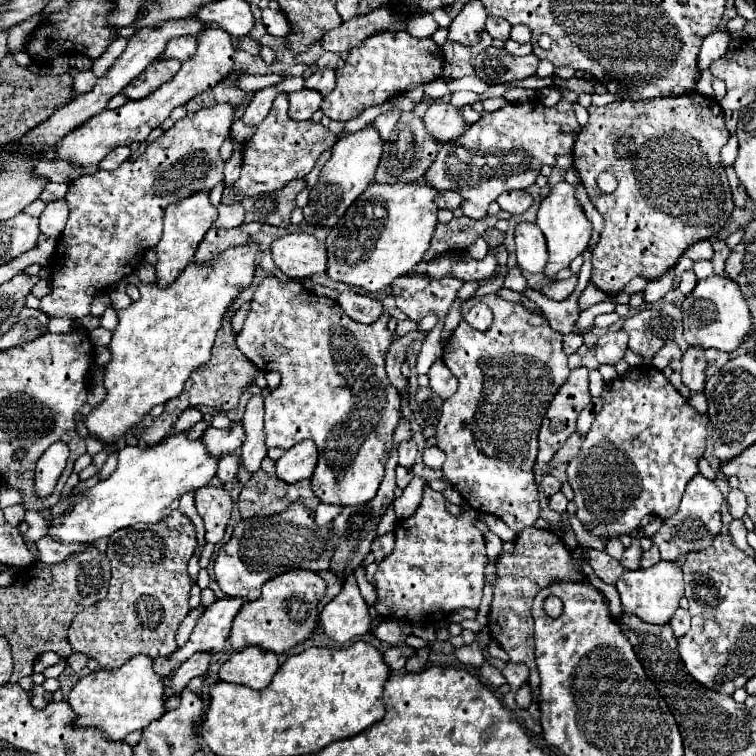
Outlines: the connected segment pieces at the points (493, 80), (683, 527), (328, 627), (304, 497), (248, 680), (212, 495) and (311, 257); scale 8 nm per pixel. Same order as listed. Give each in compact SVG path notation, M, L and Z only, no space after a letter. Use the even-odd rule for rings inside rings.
M489 46L485 48L485 62L481 68L477 68L477 76L487 80L489 84L507 84L517 82L527 76L533 76L539 64L539 58L535 54L527 54L523 58L509 56L505 50Z
M695 474L685 488L677 514L667 518L661 530L651 538L659 546L661 558L667 562L675 562L687 552L707 548L711 540L721 532L721 504L723 504L723 494L717 488L717 484L713 480L707 480L703 474Z
M347 576L343 590L323 608L319 620L323 632L337 642L349 642L369 632L369 606L359 592L355 576Z
M263 458L261 470L253 474L253 487L242 488L237 506L245 520L251 516L275 516L285 512L293 502L303 502L311 510L319 506L319 498L311 490L311 480L287 484L277 478L275 462Z
M247 646L231 654L231 658L221 666L219 680L245 684L249 688L261 690L269 686L273 674L279 668L279 658L273 652L261 650L257 646Z
M199 488L195 490L195 508L205 522L205 540L219 544L225 534L225 526L231 516L233 500L223 488Z
M285 234L271 244L273 262L289 278L307 278L325 272L325 244L311 234Z

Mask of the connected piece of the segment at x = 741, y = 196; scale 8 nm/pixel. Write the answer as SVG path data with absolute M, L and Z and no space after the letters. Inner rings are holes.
M729 166L727 168L727 178L729 178L729 186L731 186L731 192L733 192L733 202L737 208L745 208L747 206L747 194L745 194L745 188L739 184L739 178L735 176L733 168Z

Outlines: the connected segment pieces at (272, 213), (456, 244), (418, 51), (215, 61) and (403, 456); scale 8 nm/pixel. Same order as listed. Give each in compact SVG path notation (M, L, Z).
M291 180L291 184L287 184L285 188L279 190L279 194L265 194L265 198L257 198L257 200L247 200L245 202L245 220L243 224L249 224L249 222L259 222L259 224L273 224L273 226L287 226L289 224L289 216L291 216L291 210L295 208L295 196L305 188L305 182L303 180Z
M459 216L459 218L453 218L451 222L447 224L437 224L435 228L435 236L431 238L431 246L429 250L425 252L423 256L423 262L435 258L437 254L443 254L451 248L455 250L463 250L463 248L469 248L489 226L493 226L497 220L497 216L485 216L481 220L473 220L473 218L467 218L467 216Z
M409 32L375 34L349 52L345 66L337 70L337 86L323 100L321 110L331 120L347 122L359 116L369 106L383 104L419 84L429 84L437 80L443 72L443 62L443 52L433 38L415 38Z
M205 24L203 32L199 32L197 36L195 56L183 62L181 70L173 76L173 80L163 84L159 90L155 90L147 98L129 100L121 108L99 112L99 116L93 116L91 120L87 120L87 124L81 124L79 128L63 136L63 140L55 148L55 158L65 160L71 166L89 166L89 164L99 164L99 160L103 160L117 146L127 146L131 142L143 142L153 128L159 128L161 122L169 118L173 108L183 106L193 96L213 88L233 70L235 48L231 40L233 38L229 32L223 32L221 28Z
M407 440L399 446L399 464L405 468L411 468L417 460L417 446L413 440Z

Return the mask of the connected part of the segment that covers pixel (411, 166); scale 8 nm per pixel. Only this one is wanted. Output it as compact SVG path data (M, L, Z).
M411 112L401 114L399 124L393 128L389 140L385 142L383 156L381 156L381 162L377 166L375 180L377 182L415 182L415 180L419 180L425 174L427 166L431 166L431 162L435 160L437 148L439 148L439 142L435 142L425 132L421 118L413 116Z

